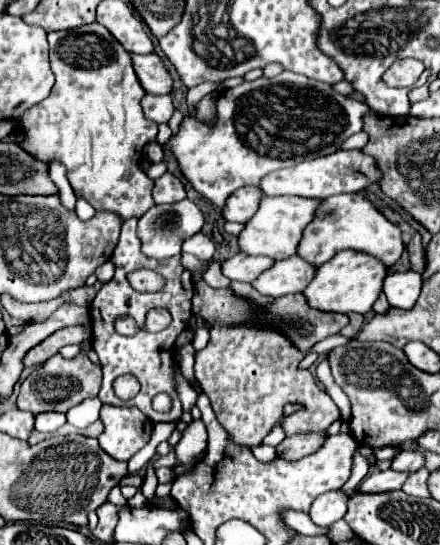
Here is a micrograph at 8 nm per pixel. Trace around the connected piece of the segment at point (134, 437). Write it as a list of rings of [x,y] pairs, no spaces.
[[[102,406],[100,420],[104,424],[104,432],[98,438],[100,446],[118,460],[130,460],[152,436],[150,418],[138,408]]]

